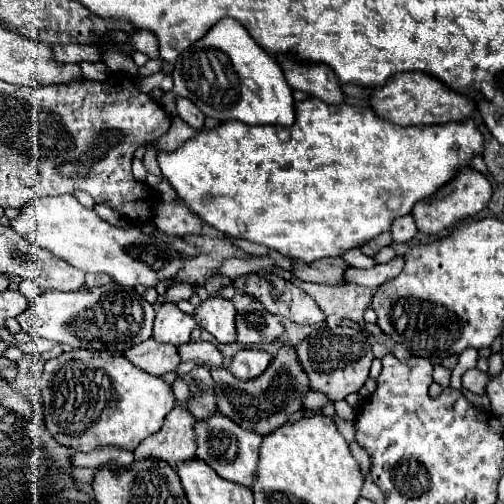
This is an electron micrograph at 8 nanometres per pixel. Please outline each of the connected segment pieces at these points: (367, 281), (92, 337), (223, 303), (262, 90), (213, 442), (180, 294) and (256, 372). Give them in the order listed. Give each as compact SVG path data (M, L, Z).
M393 257L389 263L375 265L373 269L355 269L347 267L343 271L343 281L345 283L355 283L355 285L365 285L371 289L377 289L381 283L389 281L391 277L397 277L403 269L403 257Z
M117 283L81 289L75 293L39 293L35 301L31 301L17 317L21 329L33 337L45 337L55 343L65 343L73 349L95 349L111 353L125 353L131 349L131 345L147 341L153 333L153 319L153 307L133 289L121 289Z
M217 295L217 297L203 299L195 307L193 317L197 325L209 331L219 343L233 343L235 341L235 313L237 311L233 303Z
M223 19L209 33L181 51L173 69L173 95L191 99L207 117L237 119L247 125L293 125L293 95L279 63L251 37L237 19Z
M215 413L207 421L195 423L195 445L197 445L195 457L199 457L201 461L207 461L207 465L211 465L211 469L215 469L215 473L219 477L245 485L245 487L251 487L253 473L257 467L261 435L245 431L239 425L235 425L229 417Z
M173 283L173 285L169 285L167 293L163 293L163 295L157 297L157 301L153 305L161 305L161 303L167 303L167 301L177 303L181 299L189 299L193 293L195 291L193 291L193 287L189 283Z
M239 349L229 365L229 371L241 381L249 381L259 377L267 369L271 359L273 357L263 349Z

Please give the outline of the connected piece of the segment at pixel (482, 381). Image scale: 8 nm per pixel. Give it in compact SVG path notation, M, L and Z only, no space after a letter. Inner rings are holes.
M469 369L469 371L463 373L461 379L463 379L463 387L465 387L465 389L481 395L481 393L485 393L485 385L487 385L487 381L489 381L489 375L487 375L487 373L481 373L481 371L477 371L477 369Z

